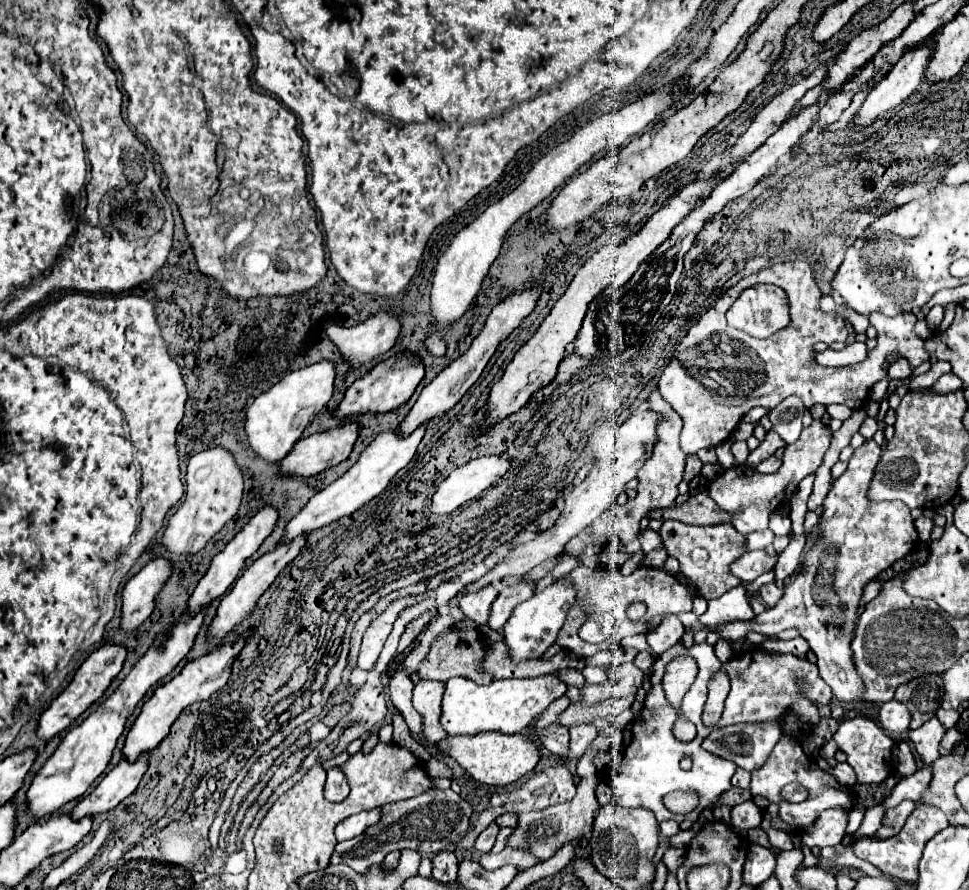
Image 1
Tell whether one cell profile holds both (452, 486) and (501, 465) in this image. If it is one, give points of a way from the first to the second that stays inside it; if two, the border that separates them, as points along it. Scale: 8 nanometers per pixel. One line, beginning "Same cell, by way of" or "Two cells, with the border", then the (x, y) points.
Same cell, by way of (476, 479)

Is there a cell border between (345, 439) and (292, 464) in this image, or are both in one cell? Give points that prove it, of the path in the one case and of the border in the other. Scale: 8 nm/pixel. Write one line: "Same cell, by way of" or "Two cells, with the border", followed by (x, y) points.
Same cell, by way of (319, 445)

